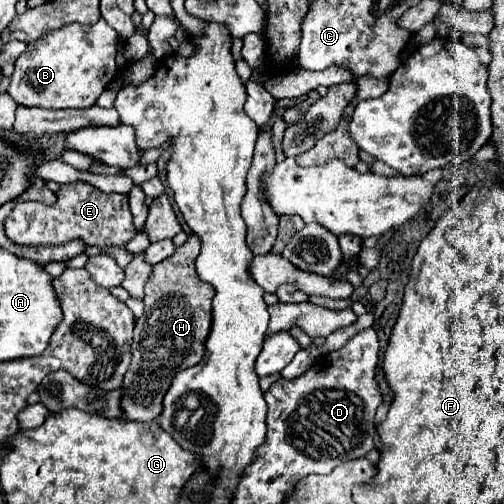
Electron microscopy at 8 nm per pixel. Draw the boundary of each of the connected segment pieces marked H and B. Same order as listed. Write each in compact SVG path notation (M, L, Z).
M197 235L175 249L171 257L153 267L145 283L145 313L135 325L131 345L131 365L123 381L123 419L127 421L153 421L161 415L161 401L173 377L197 365L205 353L205 339L211 329L211 301L215 289L203 283L195 271L201 241Z
M99 19L93 27L65 25L63 29L55 29L43 35L39 41L27 45L27 51L15 63L7 93L19 105L35 105L47 109L91 107L113 81L115 73L127 65L123 51L125 49L117 31L109 27L105 19Z

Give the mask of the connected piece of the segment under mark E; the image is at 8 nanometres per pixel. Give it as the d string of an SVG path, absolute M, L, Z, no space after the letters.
M87 183L61 185L55 205L23 201L5 221L5 235L17 245L63 245L81 239L85 245L105 249L113 245L123 247L135 233L127 195L103 193Z

